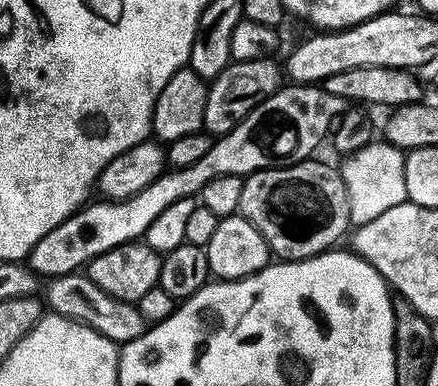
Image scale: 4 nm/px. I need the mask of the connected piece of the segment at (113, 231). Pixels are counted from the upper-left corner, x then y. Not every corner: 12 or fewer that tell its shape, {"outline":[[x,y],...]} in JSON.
{"outline":[[286,84],[205,157],[129,199],[90,202],[27,255],[70,275],[136,242],[175,201],[221,176],[310,158],[349,108]]}

